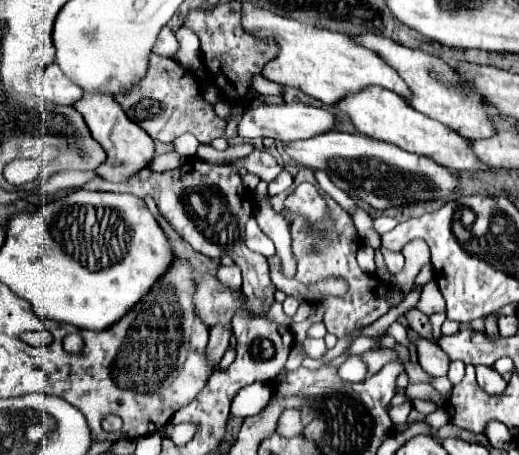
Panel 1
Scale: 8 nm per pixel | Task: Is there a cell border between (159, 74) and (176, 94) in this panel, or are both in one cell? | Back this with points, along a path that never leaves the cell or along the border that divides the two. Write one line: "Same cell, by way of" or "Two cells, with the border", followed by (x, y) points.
Same cell, by way of (165, 86)

